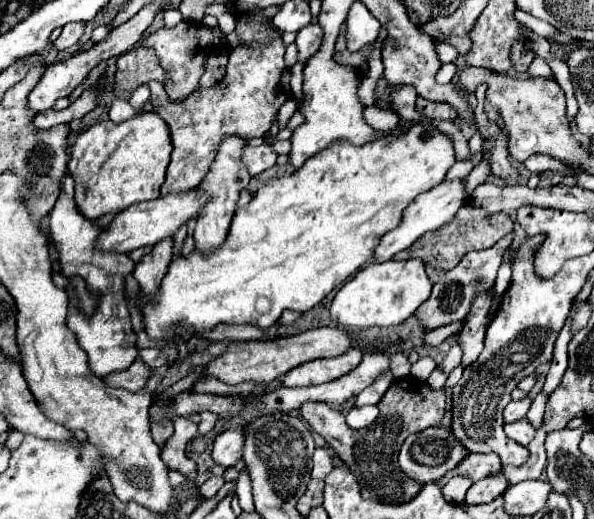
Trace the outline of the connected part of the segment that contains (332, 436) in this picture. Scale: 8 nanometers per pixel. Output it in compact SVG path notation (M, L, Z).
M403 377L389 387L377 406L380 411L379 417L373 421L373 425L359 431L351 429L345 423L345 417L327 403L303 403L299 413L347 463L347 467L357 477L361 485L361 495L365 499L381 503L405 503L419 493L421 483L401 473L397 465L399 447L403 445L407 435L439 425L445 413L445 391L433 391L427 387L427 383L417 381L415 377Z

